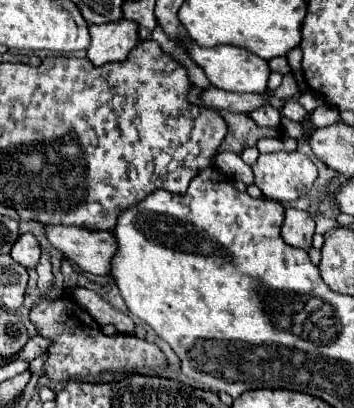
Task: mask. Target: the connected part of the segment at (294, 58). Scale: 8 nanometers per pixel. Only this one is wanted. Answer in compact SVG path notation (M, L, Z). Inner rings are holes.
M296 46L296 48L292 48L292 50L288 52L288 62L290 62L290 66L292 66L294 76L300 78L300 62L302 62L302 48L300 48L300 46Z

